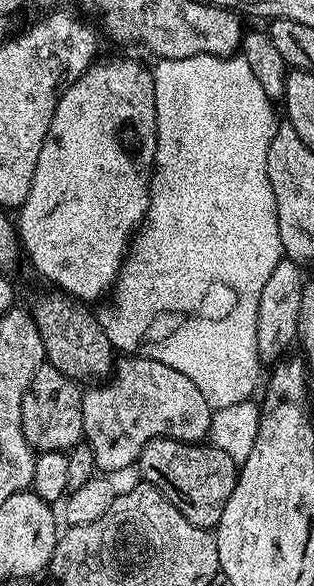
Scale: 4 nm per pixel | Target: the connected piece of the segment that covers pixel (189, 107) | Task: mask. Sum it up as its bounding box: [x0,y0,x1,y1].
[96,54,284,411]

